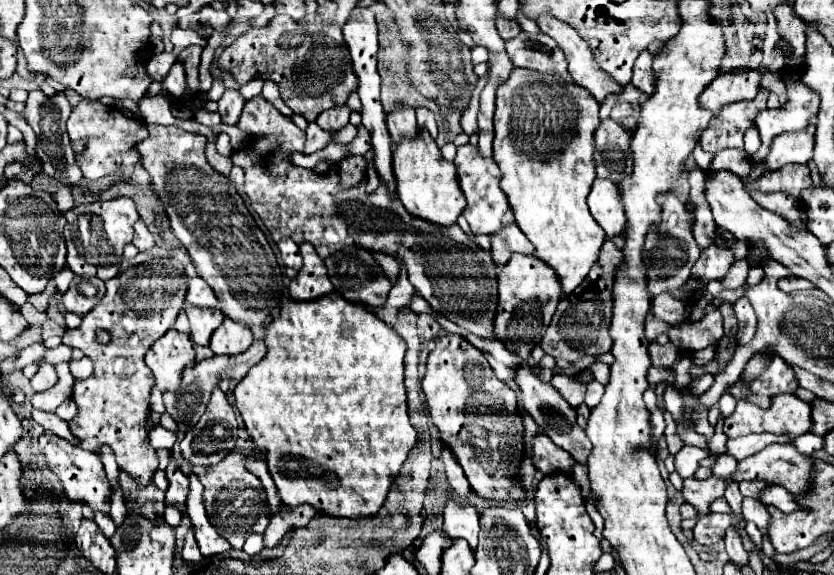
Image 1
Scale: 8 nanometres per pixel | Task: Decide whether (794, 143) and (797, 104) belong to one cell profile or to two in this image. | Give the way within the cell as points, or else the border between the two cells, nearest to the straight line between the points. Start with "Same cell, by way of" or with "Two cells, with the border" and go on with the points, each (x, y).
Two cells, with the border (769, 154), (772, 142), (777, 137), (780, 137), (782, 134), (796, 133), (797, 131), (804, 130), (804, 128), (807, 128), (814, 122)

